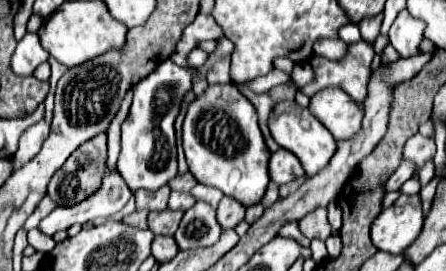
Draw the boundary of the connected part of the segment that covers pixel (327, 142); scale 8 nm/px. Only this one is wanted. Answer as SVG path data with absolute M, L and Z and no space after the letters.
M296 100L278 102L270 112L268 128L270 128L270 134L276 140L276 144L280 148L292 152L302 162L302 168L308 178L318 174L322 168L326 168L330 158L336 152L336 140L330 136L330 132L326 132L326 126L308 108L302 108Z

